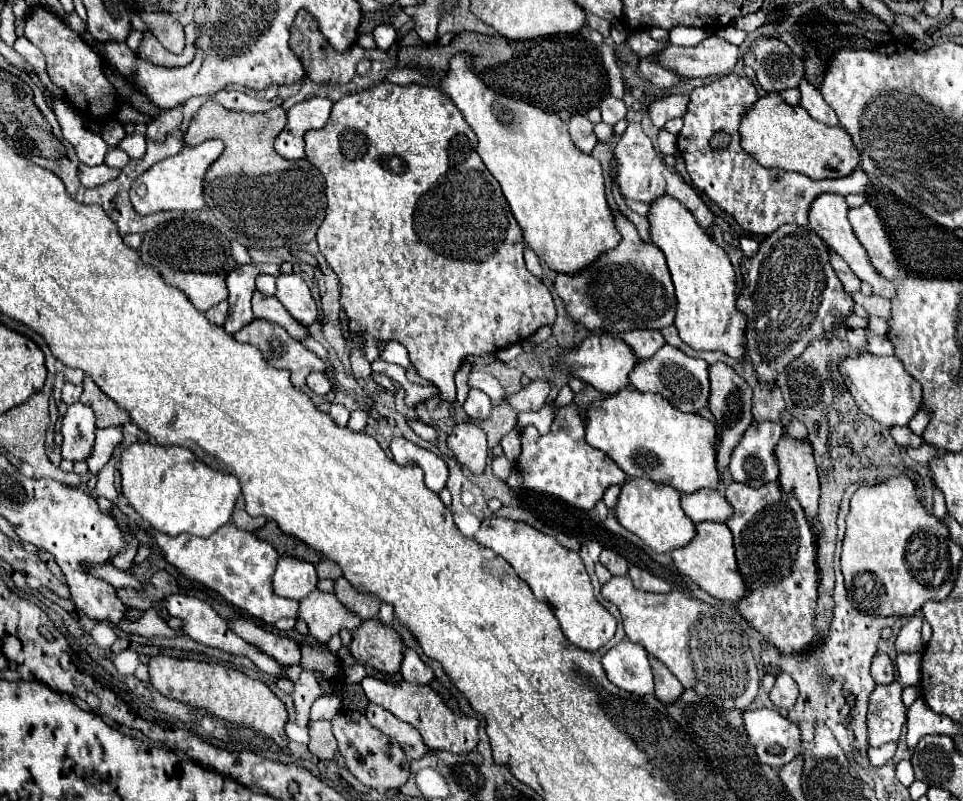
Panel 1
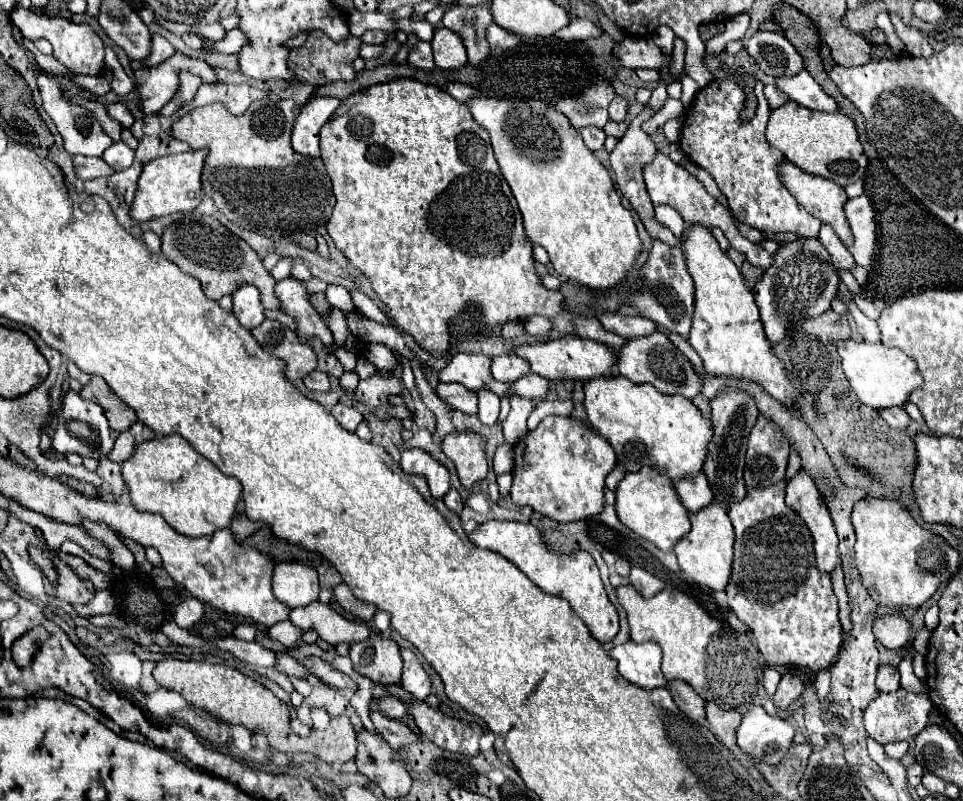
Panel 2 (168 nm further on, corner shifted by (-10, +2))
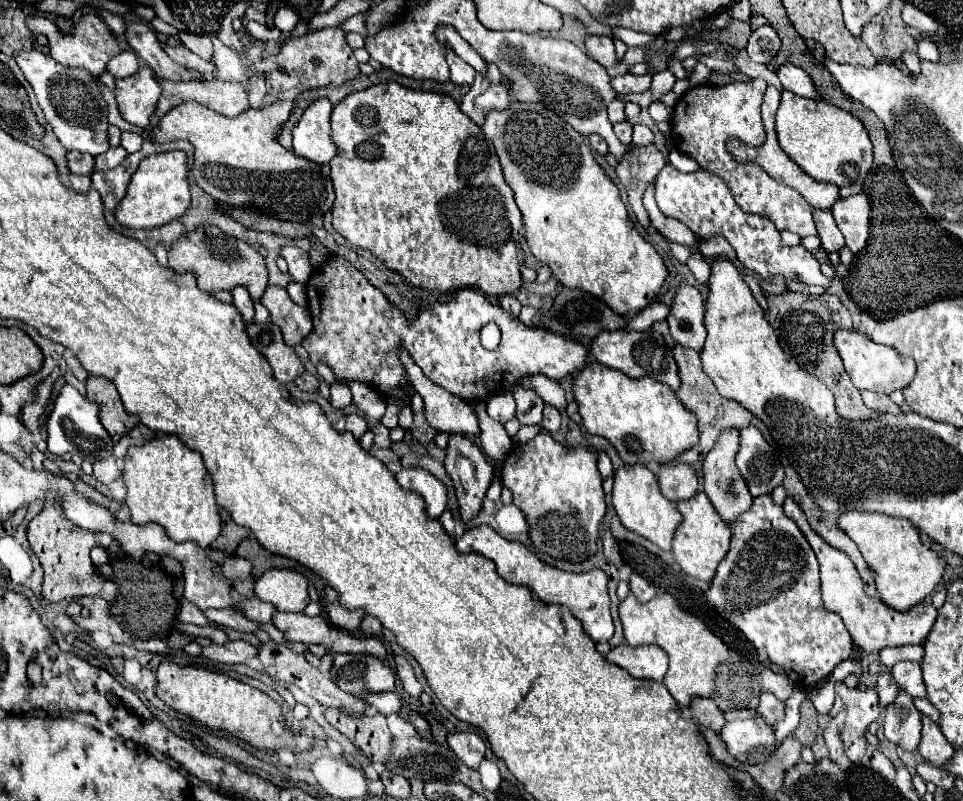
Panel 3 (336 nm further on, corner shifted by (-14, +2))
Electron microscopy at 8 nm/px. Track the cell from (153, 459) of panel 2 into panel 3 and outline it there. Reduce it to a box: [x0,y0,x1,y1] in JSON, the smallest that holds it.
[123,436,221,548]

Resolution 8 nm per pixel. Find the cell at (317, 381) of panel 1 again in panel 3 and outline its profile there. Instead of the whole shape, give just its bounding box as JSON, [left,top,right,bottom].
[295,374,319,392]

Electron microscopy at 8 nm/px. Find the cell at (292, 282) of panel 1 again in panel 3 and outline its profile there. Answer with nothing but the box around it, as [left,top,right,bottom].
[261,286,311,346]

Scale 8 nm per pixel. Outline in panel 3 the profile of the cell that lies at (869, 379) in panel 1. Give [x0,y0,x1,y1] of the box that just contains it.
[835,330,917,394]

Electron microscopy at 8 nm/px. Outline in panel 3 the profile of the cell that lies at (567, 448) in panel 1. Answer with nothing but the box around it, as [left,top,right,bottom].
[505,432,605,562]

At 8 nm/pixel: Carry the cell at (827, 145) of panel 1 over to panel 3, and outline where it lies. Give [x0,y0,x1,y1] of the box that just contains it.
[775,92,873,186]

